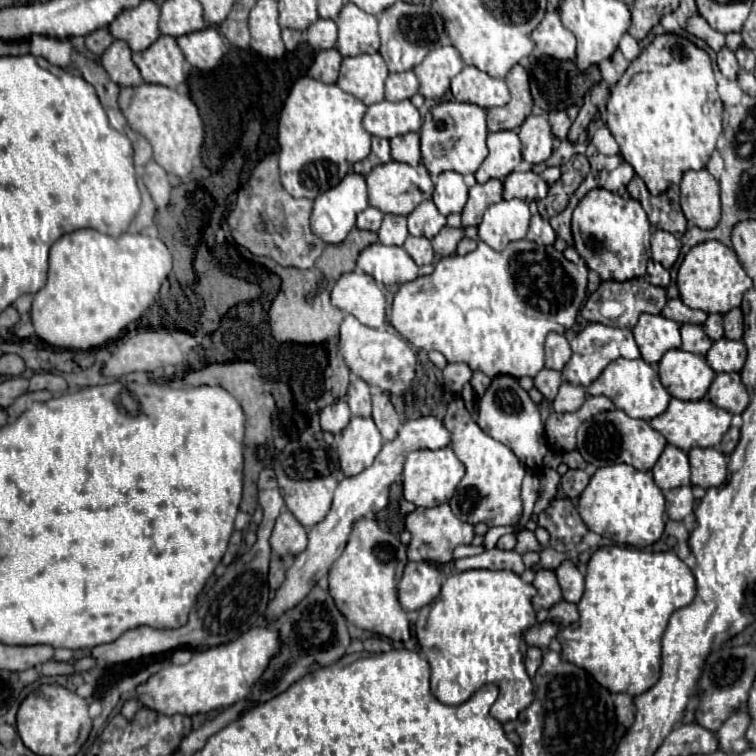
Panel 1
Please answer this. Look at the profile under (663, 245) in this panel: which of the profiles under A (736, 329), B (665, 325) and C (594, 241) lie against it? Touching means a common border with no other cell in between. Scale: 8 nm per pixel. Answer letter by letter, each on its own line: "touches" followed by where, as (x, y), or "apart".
A: apart
B: apart
C: touches (648, 244)

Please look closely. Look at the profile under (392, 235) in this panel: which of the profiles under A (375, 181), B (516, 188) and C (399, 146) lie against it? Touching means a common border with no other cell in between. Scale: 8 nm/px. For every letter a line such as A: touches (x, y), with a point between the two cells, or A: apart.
A: touches (395, 213)
B: apart
C: apart

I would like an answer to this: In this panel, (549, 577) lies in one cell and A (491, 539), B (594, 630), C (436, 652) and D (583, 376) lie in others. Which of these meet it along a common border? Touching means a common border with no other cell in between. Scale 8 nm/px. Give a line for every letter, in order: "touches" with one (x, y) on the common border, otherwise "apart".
A: apart
B: apart
C: touches (534, 596)
D: apart

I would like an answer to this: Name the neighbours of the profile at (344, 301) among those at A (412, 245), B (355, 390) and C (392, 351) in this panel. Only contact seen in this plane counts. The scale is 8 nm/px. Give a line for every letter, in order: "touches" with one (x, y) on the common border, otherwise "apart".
A: apart
B: apart
C: touches (364, 324)

